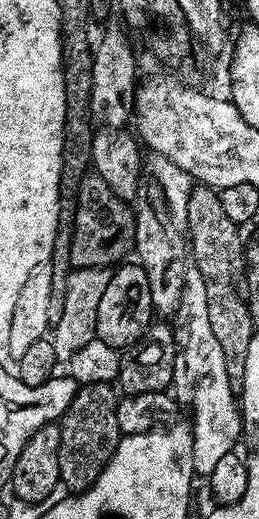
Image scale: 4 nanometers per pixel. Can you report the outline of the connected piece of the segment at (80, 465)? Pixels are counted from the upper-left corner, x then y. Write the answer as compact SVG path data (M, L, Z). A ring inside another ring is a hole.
M94 383L81 385L76 390L70 407L64 412L60 426L60 454L58 471L60 483L65 484L73 494L82 493L102 475L104 466L114 455L121 439L116 414L118 393L112 385Z

